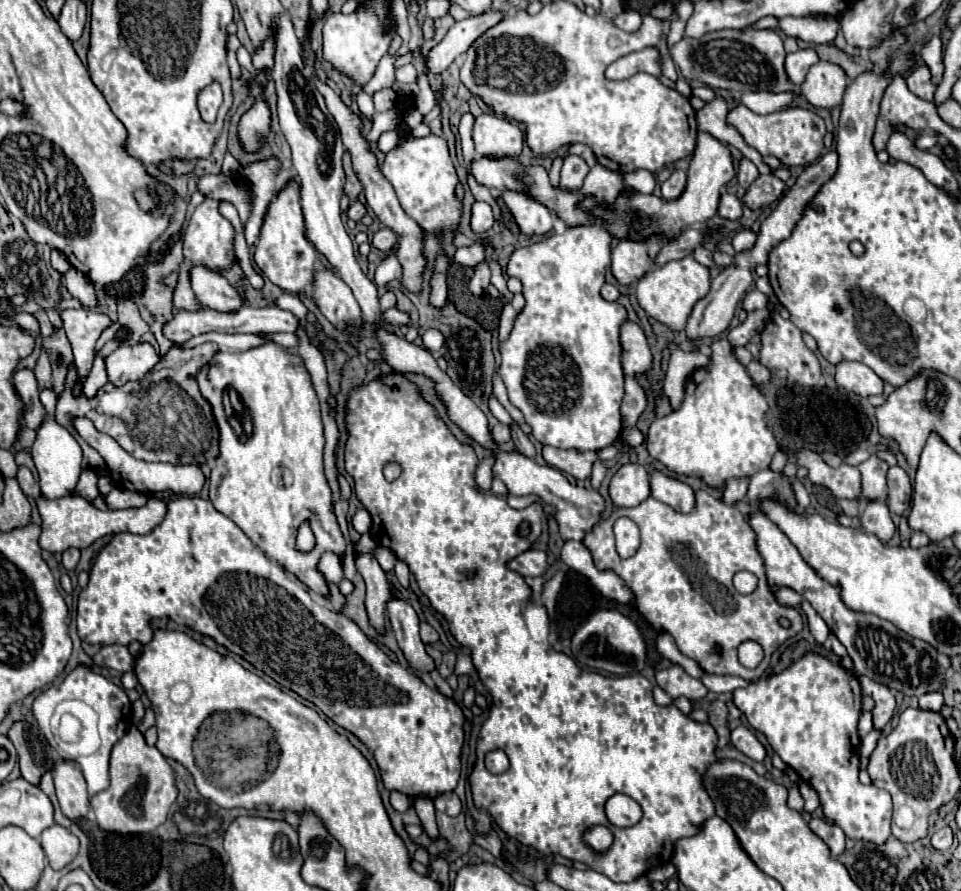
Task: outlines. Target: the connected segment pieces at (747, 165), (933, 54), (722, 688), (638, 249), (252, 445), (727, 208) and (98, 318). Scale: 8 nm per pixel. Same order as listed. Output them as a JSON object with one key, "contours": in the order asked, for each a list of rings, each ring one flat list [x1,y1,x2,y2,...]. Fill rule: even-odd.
{"contours":[[[746,157,740,161,740,169,738,169,738,183,742,189,748,189,758,177,758,169,752,161,748,161]],[[938,35,930,37,930,39,924,43,922,59,924,59,926,67,930,69,932,83,938,85,938,83,942,81,942,75,944,75,944,63,942,63,942,41,938,39]],[[708,673,702,675,702,683,714,693,732,693,734,689,748,685,748,681,744,681,740,677,730,677,730,675,720,677,720,675,708,675]],[[652,235,652,239,622,239,612,251,612,273,622,285,632,285,646,271,654,269,654,257,664,243,664,235]],[[264,341,262,345,242,353,218,351,212,357,208,369,200,369,198,387,204,399,208,399,212,413,216,415,216,425,220,427,220,455,214,459,210,473,212,505,232,519,270,559,294,573,310,591,326,595,326,579,316,571,318,557,326,549,344,553,346,541,332,511,332,493,324,477,324,433,320,405,304,359,292,349,274,341],[304,519,310,521,316,535,316,547,310,553,298,553,294,549,296,529,304,523]],[[724,193,720,197,720,207,718,207,718,215,722,219,730,219,730,221,736,221,742,217,742,203,738,197,730,195,730,193]],[[68,309,62,311,62,321,66,335,74,349,74,363,76,363,76,387,72,389,75,396,82,393,83,385,86,383,88,371,92,369,94,359,94,345,100,333,108,327,112,327,112,320,108,315,92,315,86,309]]]}

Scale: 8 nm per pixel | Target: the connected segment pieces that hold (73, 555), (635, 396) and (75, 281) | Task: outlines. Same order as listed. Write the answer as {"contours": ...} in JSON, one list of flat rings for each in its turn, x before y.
{"contours":[[[68,549,68,551,62,553,62,567,70,571,70,569,76,567,78,559,80,559,80,551,78,549]],[[626,377,624,381,624,399,622,399,622,405,620,405,620,415,622,415,622,433,628,429,628,427,634,427,638,417,642,415,642,411,646,409,646,393,644,389,636,383,636,379,632,377]],[[70,267,70,269,62,275,62,279,64,279,64,285,68,287,68,291,70,291,82,305,94,307,94,305,98,303,96,297,94,297,94,287,92,287,92,283,88,281,88,277,86,277,84,273,80,273,80,271,76,271,74,267]]]}

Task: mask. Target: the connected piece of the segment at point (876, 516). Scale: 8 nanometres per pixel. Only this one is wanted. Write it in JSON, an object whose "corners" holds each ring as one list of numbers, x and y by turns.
{"corners":[[884,499,878,501,868,501,864,511,862,511,862,527,866,533,878,535,880,541,890,541,894,535,894,523,888,513,888,505]]}

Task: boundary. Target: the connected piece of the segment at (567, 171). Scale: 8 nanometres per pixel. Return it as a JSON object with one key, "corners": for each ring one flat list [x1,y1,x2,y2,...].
{"corners":[[576,155,564,157,562,173,560,173,560,189,562,191,578,191,584,183,584,177,588,173,588,165,584,159]]}

